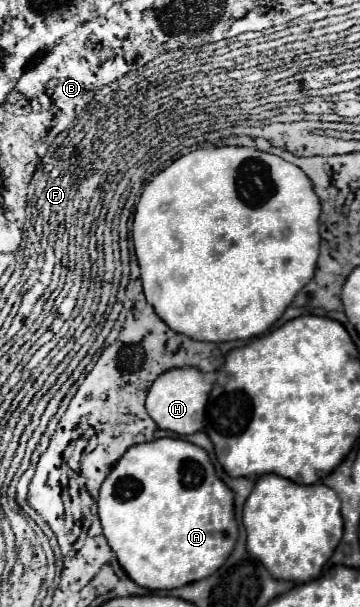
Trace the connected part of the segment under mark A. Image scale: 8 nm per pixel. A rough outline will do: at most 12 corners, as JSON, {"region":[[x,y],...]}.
{"region":[[178,437],[132,445],[98,515],[150,591],[216,573],[234,491]]}

